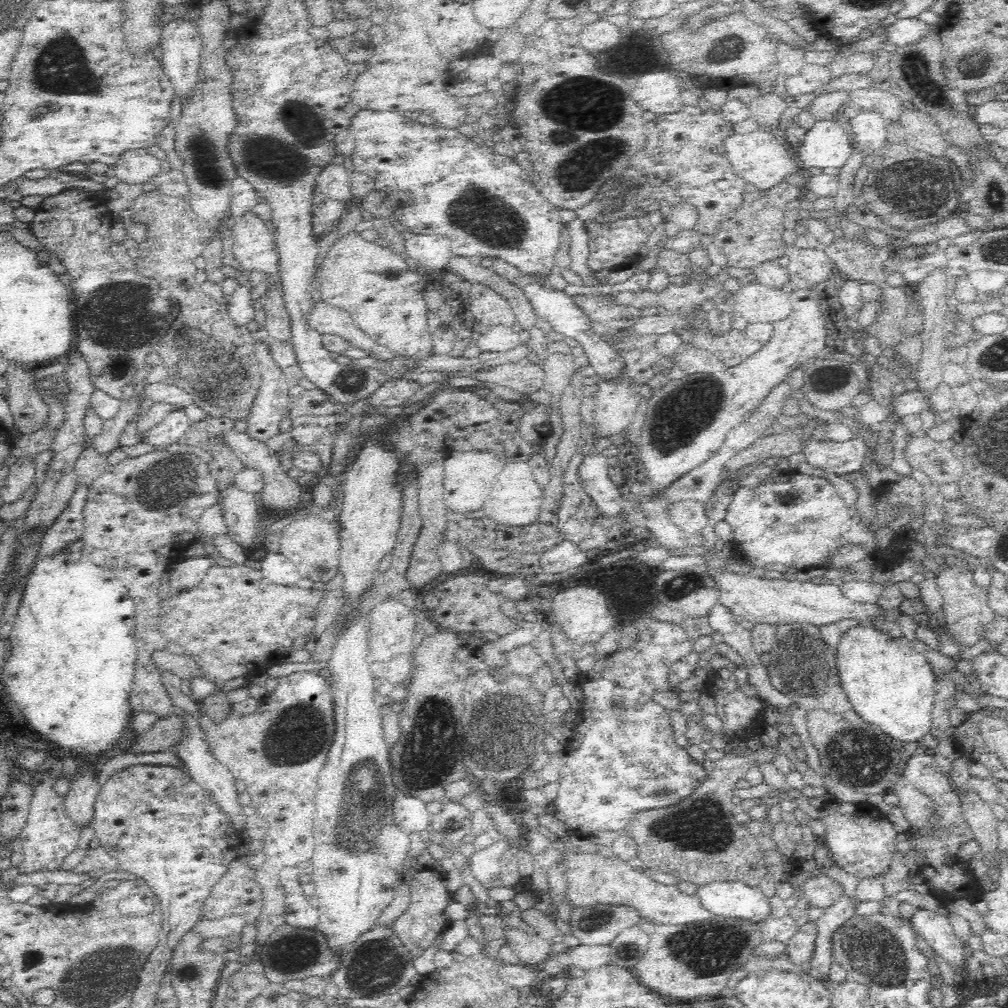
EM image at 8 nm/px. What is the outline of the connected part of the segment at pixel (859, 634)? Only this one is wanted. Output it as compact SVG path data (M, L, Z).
M870 623L851 627L842 633L842 639L836 648L836 662L842 689L848 695L848 701L859 720L879 728L882 735L900 742L918 742L931 732L932 710L936 706L936 675L927 658L911 642L902 638L893 638L885 628L878 629Z

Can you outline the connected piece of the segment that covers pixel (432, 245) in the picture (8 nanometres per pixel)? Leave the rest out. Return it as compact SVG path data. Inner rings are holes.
M416 234L399 244L408 243L408 250L412 252L414 258L422 260L426 266L434 270L446 269L451 259L454 249L451 242L446 237L438 235Z

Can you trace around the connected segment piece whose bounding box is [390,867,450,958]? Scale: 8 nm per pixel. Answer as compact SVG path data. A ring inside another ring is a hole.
M434 867L418 870L412 877L410 884L410 903L404 914L392 923L390 929L396 933L396 937L402 941L404 947L410 951L412 958L414 958L420 956L424 950L432 945L446 924L448 924L443 913L450 902L450 889L444 884L441 870L439 870L438 874L438 869Z

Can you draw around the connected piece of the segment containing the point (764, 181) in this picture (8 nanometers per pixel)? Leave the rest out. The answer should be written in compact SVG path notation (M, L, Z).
M773 130L748 132L748 134L732 134L724 140L724 149L733 171L742 183L753 184L760 190L768 190L770 186L780 184L788 174L799 168L798 162L791 149L780 139Z

